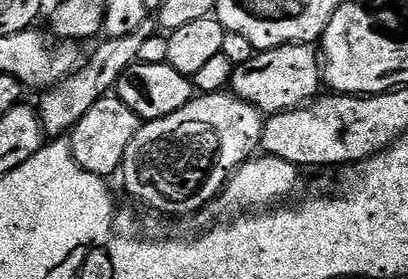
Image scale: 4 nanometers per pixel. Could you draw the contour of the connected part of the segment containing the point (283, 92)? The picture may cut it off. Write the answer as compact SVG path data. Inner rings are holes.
M285 43L266 51L257 51L243 65L233 68L232 94L257 108L262 116L293 111L318 98L323 87L321 60L316 46L308 43Z

